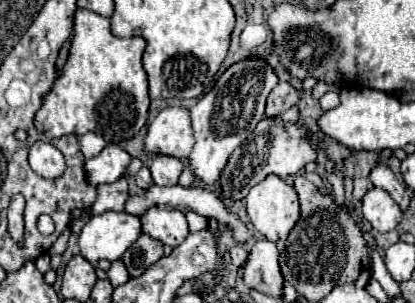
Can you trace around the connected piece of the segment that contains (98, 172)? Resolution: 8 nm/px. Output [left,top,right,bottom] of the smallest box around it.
[86,145,132,185]

